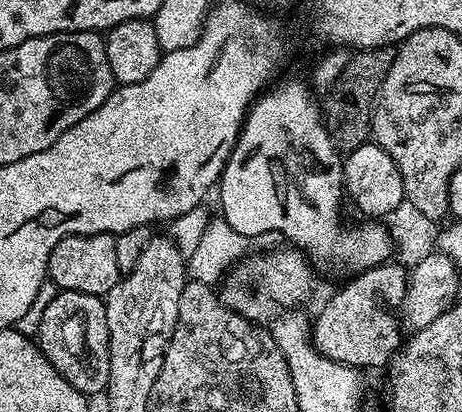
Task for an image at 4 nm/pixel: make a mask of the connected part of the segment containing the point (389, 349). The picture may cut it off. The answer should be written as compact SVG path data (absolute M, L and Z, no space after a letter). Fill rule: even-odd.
M387 260L380 266L355 273L351 277L354 279L319 312L318 319L313 319L312 343L315 349L343 366L385 367L404 342L403 327L395 311L394 314L390 311L390 306L401 307L407 277L407 267L394 260Z

